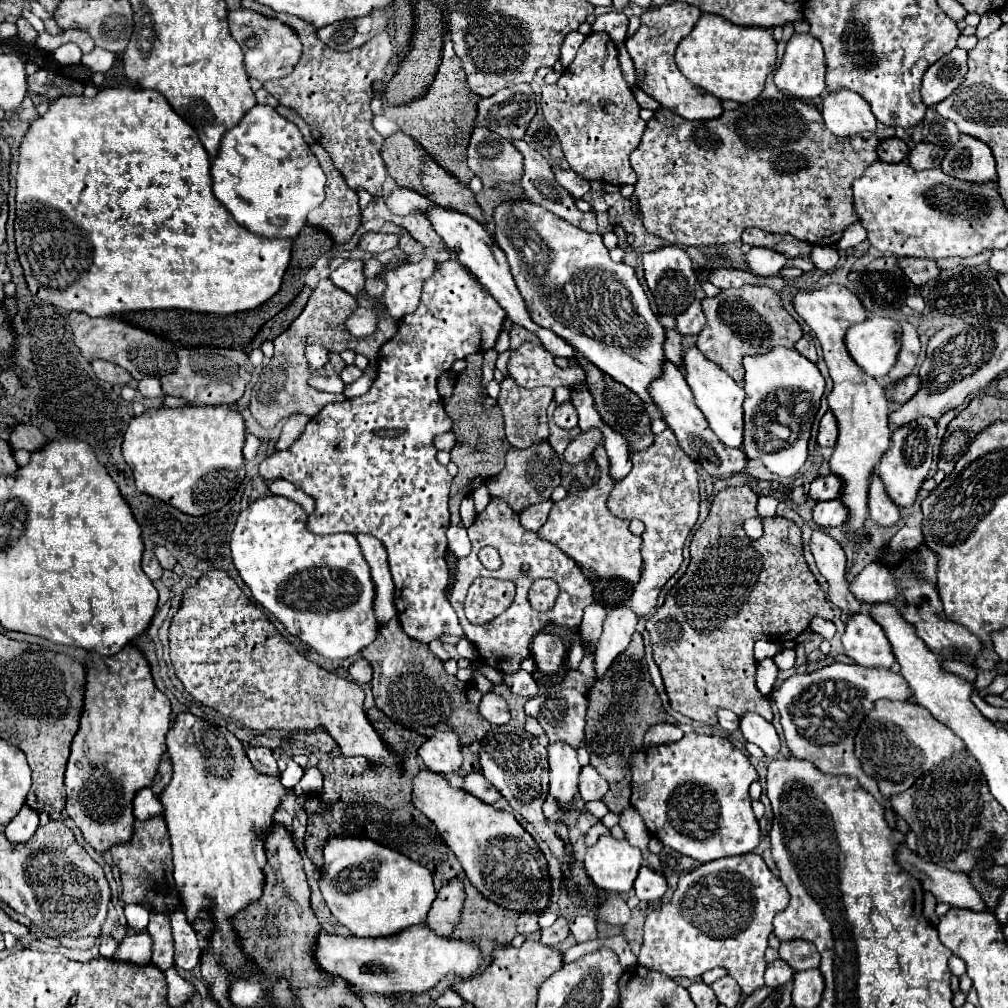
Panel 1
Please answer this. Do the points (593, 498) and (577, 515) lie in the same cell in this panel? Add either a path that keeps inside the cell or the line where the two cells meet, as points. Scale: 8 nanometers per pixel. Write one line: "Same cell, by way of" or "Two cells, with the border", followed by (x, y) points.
Same cell, by way of (584, 503)

